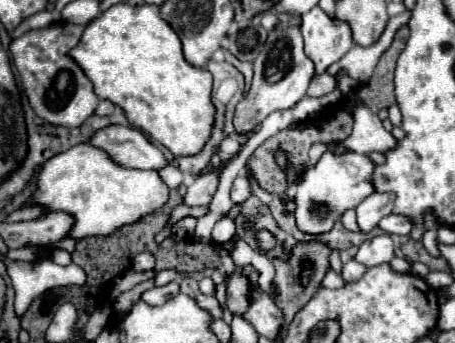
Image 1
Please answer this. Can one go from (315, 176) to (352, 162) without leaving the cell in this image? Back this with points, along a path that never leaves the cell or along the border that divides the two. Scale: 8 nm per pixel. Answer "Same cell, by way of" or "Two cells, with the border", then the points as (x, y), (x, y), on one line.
Same cell, by way of (334, 164)

